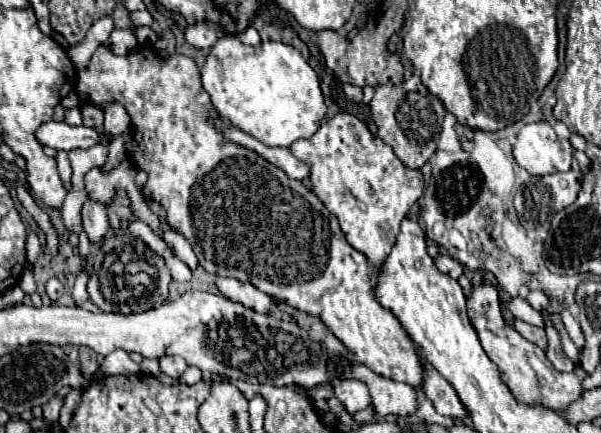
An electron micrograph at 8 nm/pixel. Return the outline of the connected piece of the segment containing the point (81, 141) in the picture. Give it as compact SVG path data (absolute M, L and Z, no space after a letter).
M44 122L36 132L36 140L42 146L50 146L56 150L76 150L76 148L90 148L94 144L108 144L108 138L98 134L94 128L86 126L68 126L66 122Z

